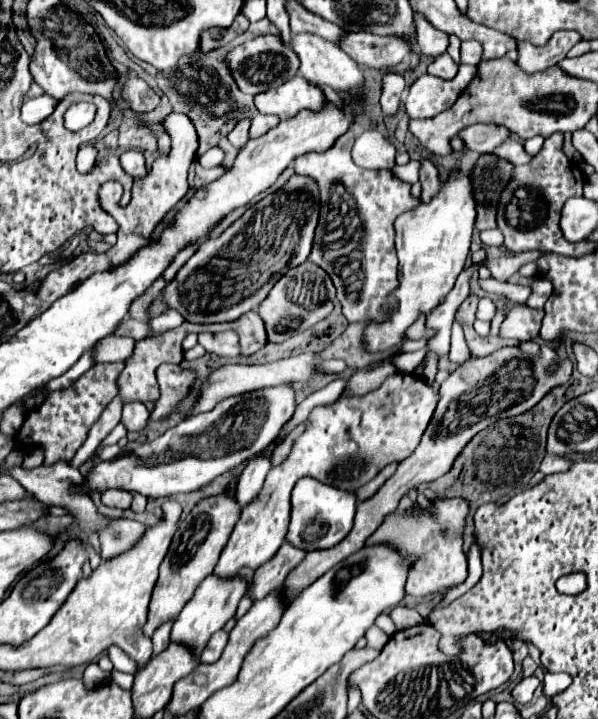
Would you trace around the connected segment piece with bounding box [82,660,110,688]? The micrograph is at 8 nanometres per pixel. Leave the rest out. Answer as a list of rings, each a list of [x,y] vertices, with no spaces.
[[[94,660],[94,662],[90,662],[90,664],[86,666],[82,680],[84,680],[84,684],[86,684],[88,688],[92,688],[92,686],[98,686],[98,684],[102,684],[102,682],[108,682],[108,680],[110,680],[110,674],[104,672],[104,670],[100,670],[98,662]]]

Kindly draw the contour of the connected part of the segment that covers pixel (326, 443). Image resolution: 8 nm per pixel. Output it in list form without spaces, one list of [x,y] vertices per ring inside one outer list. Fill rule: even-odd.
[[[398,372],[364,396],[340,396],[334,404],[316,406],[310,412],[306,432],[294,442],[290,456],[268,472],[262,494],[242,510],[212,576],[230,580],[242,568],[258,570],[276,556],[286,540],[292,510],[290,492],[298,478],[314,476],[342,490],[358,490],[386,464],[408,458],[420,444],[436,402],[438,394],[422,378]]]

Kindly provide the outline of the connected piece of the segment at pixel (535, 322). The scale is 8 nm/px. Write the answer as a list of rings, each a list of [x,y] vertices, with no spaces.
[[[516,306],[508,312],[502,322],[500,336],[516,338],[516,340],[534,340],[540,332],[540,324],[544,318],[544,310],[536,310],[530,306]]]

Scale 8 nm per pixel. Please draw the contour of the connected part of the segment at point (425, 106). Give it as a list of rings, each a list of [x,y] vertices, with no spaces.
[[[462,64],[458,74],[452,80],[436,78],[432,74],[420,76],[408,90],[404,106],[410,118],[432,118],[444,110],[448,110],[468,82],[474,78],[476,66]]]

